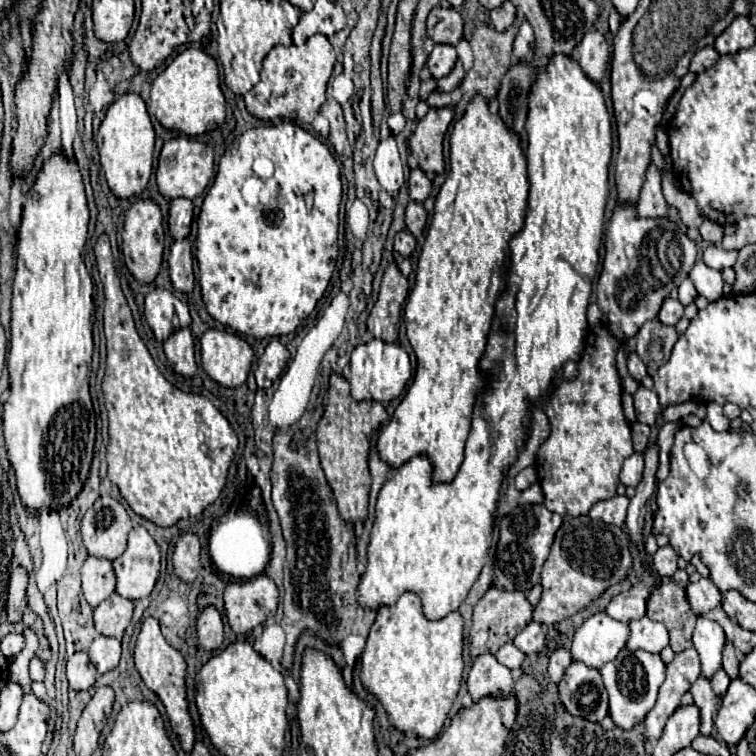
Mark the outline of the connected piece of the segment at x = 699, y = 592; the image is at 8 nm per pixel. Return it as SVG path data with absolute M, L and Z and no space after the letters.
M700 578L694 584L686 586L686 598L690 602L690 608L694 610L696 616L710 612L712 608L720 606L722 594L720 590L710 582L710 578Z

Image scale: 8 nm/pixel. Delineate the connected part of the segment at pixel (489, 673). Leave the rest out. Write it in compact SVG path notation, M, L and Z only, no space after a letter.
M480 654L468 674L468 692L474 702L484 696L508 696L512 692L512 674L492 654Z

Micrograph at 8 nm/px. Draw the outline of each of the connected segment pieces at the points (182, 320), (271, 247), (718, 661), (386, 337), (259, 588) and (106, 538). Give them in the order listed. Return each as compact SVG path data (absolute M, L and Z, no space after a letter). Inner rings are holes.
M158 288L146 296L144 318L150 324L158 342L164 342L174 330L190 326L188 306L164 288Z
M292 122L260 126L236 138L220 158L216 180L198 216L198 282L208 314L244 336L274 338L294 332L314 312L330 284L338 258L340 200L340 168L334 156L300 126Z
M700 616L692 634L694 648L700 654L702 662L702 674L706 678L712 678L714 672L722 666L722 646L724 646L724 630L718 626L718 622Z
M390 264L382 278L382 288L378 302L370 310L368 316L368 330L374 338L384 342L398 340L398 324L400 324L400 310L408 298L408 280L402 276L396 264Z
M266 574L246 582L230 582L224 590L224 608L230 628L236 634L246 634L266 622L267 616L274 616L278 588Z
M100 496L94 502L94 506L84 514L82 524L80 524L80 534L90 556L114 560L126 550L126 538L128 538L130 528L132 528L132 522L130 522L128 512L122 508L122 504L114 500L112 496Z

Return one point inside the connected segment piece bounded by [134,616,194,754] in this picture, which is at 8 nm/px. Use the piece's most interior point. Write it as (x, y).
(162, 668)

